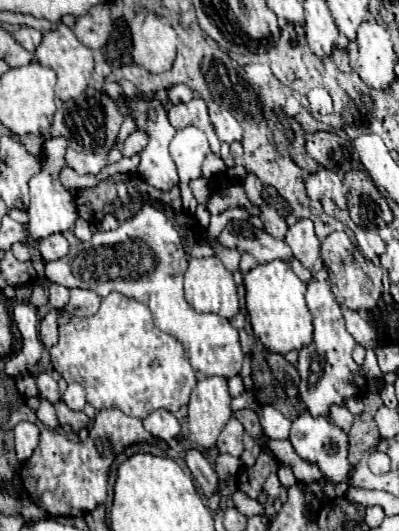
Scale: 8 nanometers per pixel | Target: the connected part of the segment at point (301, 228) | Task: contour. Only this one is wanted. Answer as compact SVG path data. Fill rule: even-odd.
M298 220L288 228L286 244L292 248L292 254L302 262L304 268L312 270L320 256L320 242L314 234L312 220Z

